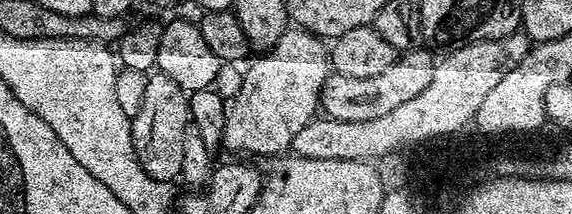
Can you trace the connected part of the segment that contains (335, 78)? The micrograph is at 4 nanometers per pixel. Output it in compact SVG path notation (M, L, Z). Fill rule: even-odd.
M426 47L414 48L412 52L402 53L389 66L389 70L381 70L381 74L373 74L373 78L349 78L331 74L327 77L321 93L321 108L328 117L341 122L364 122L366 119L378 118L396 109L403 102L415 98L429 86L434 78L436 57L426 52Z

